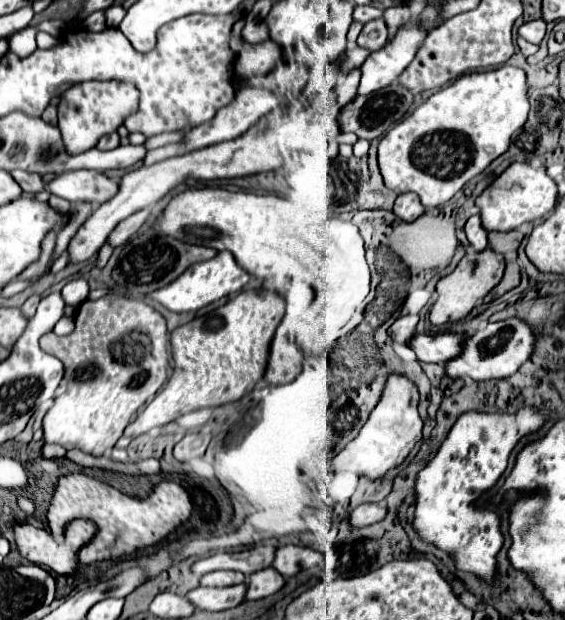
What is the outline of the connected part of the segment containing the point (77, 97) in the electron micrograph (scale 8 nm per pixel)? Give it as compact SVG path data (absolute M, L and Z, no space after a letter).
M90 80L72 84L66 92L60 94L58 104L58 130L62 134L62 142L66 152L80 154L98 144L98 140L106 134L118 130L124 124L126 116L138 110L138 90L134 84L124 80Z

